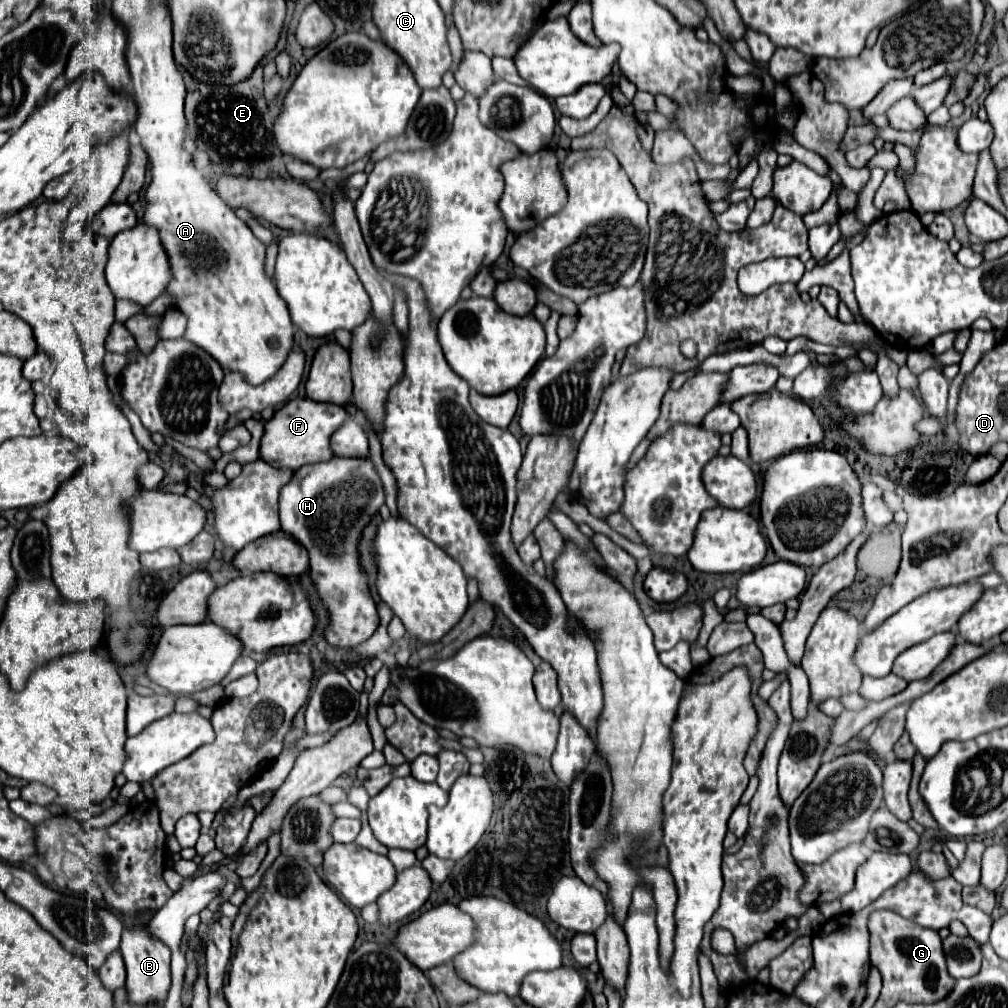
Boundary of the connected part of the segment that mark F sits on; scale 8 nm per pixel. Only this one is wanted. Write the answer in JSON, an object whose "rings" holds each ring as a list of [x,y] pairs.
{"rings":[[[308,398],[288,400],[270,420],[264,422],[264,434],[260,438],[260,460],[272,464],[274,468],[292,468],[298,470],[306,464],[322,462],[332,458],[328,444],[330,434],[346,420],[346,410],[342,406],[314,402]]]}

